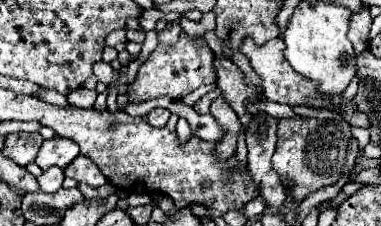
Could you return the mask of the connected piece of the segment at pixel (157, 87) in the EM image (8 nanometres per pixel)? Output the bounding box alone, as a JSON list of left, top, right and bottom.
[128,34,216,102]

